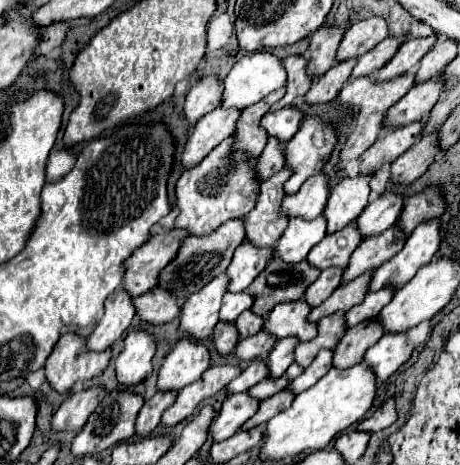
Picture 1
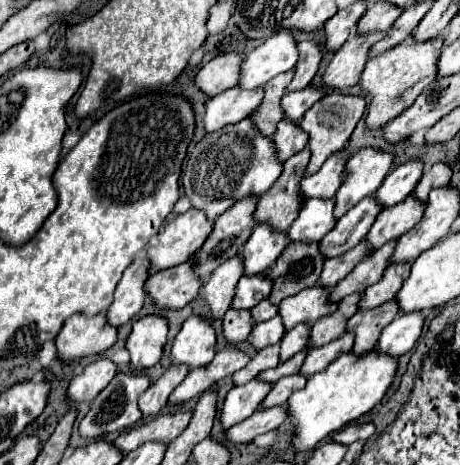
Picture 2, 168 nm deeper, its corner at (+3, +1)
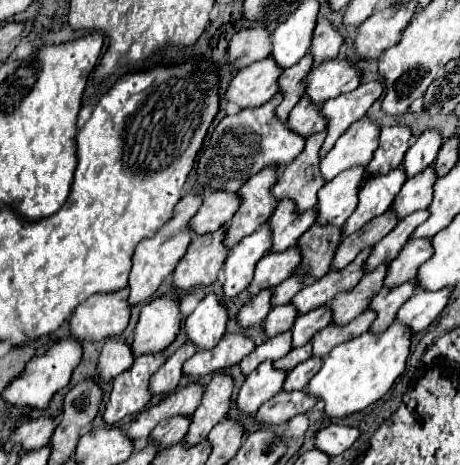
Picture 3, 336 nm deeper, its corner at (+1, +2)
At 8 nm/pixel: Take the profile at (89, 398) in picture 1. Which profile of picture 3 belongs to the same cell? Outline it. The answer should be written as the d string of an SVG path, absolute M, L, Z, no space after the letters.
M107 340L105 346L103 346L103 350L101 350L99 364L97 364L99 378L105 380L105 382L113 380L123 370L127 370L133 364L133 360L135 358L131 354L129 344L121 342L121 340Z

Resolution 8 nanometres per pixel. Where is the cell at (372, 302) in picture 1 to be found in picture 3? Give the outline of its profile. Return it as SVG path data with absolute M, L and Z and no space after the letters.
M409 240L399 256L387 266L387 276L383 286L395 288L405 282L411 282L417 276L417 268L431 258L433 248L429 246L429 240Z

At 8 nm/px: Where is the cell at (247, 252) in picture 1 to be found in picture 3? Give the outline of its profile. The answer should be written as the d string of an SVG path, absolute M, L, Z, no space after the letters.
M279 202L273 216L269 218L271 226L271 250L269 252L283 252L297 244L297 238L309 230L313 224L313 210L305 214L293 214L293 202Z

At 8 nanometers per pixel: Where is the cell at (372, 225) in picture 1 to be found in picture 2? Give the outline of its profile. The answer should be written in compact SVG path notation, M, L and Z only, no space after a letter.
M407 161L397 165L383 181L383 185L377 189L375 197L381 203L381 207L391 207L395 203L401 203L419 183L423 175L423 161Z

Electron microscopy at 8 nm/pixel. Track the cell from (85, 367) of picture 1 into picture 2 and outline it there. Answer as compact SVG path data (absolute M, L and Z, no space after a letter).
M107 311L99 315L73 315L57 335L59 357L69 363L73 359L91 357L107 351L117 341L117 329L107 323Z

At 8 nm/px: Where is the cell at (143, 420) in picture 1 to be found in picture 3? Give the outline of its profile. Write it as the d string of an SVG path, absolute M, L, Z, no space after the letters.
M183 344L153 376L151 376L151 384L149 384L149 392L151 396L167 396L171 394L179 380L181 380L181 368L183 364L197 352L197 348L193 344Z

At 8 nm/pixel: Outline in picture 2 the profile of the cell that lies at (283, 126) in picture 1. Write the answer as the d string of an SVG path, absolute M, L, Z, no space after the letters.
M309 85L307 89L299 89L299 91L289 91L283 95L281 105L285 111L285 119L289 121L299 121L307 109L311 109L313 103L317 103L325 93L323 87L319 85Z

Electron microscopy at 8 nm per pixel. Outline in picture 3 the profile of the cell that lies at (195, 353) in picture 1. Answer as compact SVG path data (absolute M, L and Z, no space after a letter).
M207 294L195 312L185 320L187 340L197 346L197 350L211 350L219 344L225 334L227 310L217 302L215 294Z

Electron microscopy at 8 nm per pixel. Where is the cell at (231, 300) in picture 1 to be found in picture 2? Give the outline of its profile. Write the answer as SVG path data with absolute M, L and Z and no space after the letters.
M263 273L259 275L243 275L237 285L237 293L233 297L235 309L251 309L261 299L267 299L271 293L271 279L263 279Z

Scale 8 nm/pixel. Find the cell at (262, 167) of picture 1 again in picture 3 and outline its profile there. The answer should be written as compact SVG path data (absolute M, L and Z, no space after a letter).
M301 98L297 106L291 110L287 128L303 138L325 130L325 118L321 118L321 106L313 106L309 98Z

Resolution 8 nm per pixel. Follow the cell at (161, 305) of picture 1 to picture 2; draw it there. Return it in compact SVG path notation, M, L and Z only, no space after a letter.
M191 257L177 265L163 271L157 271L147 281L147 293L161 309L181 309L191 303L203 287L203 279L195 275L191 267Z

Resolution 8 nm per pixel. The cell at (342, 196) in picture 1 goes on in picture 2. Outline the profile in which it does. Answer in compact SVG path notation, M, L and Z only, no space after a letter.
M363 147L359 149L347 163L347 177L343 181L343 187L335 195L335 217L339 219L343 213L347 213L355 203L359 203L363 197L373 195L385 175L393 167L395 153L375 149L375 147Z

